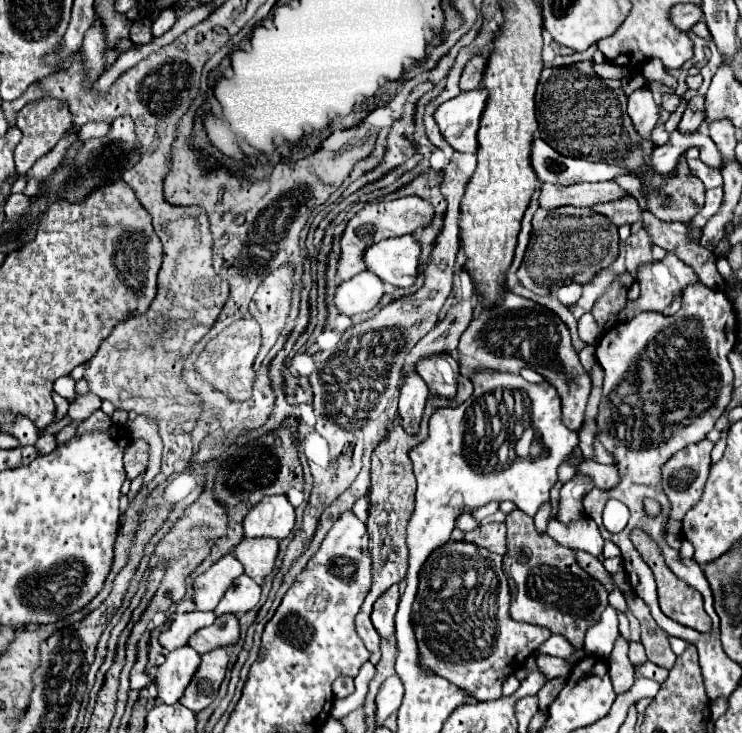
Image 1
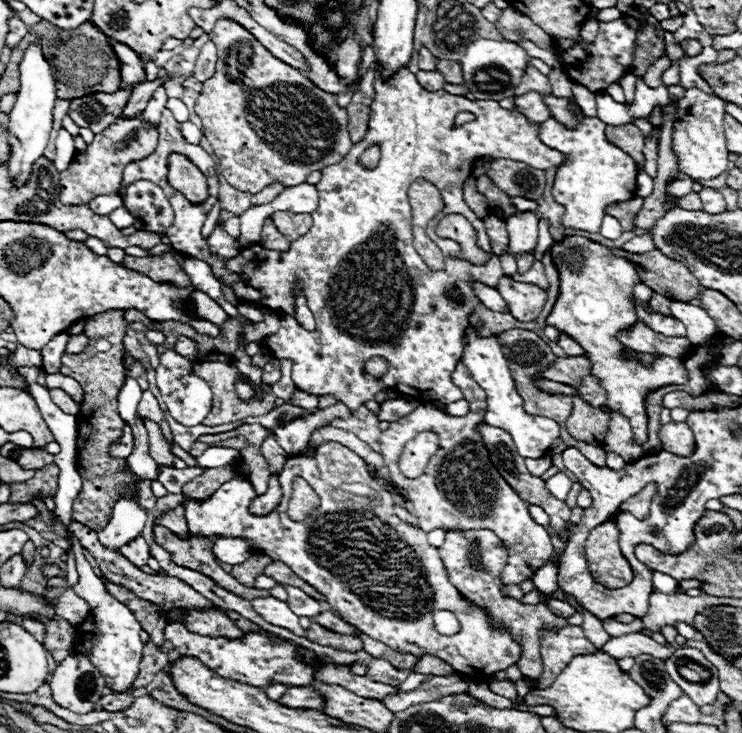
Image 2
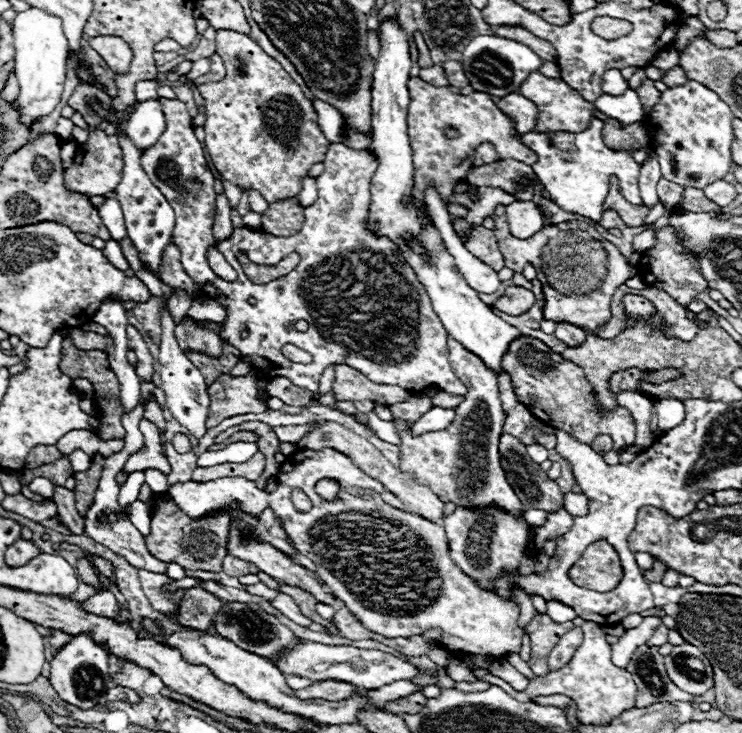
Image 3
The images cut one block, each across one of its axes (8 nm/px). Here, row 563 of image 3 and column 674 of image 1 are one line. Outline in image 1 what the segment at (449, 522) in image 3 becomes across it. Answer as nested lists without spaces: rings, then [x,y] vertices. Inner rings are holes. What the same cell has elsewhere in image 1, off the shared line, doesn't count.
[[[700,440],[696,444],[686,446],[684,450],[676,452],[664,466],[662,466],[662,488],[670,500],[670,518],[682,520],[684,514],[700,500],[704,482],[708,478],[708,468],[710,468],[710,452],[714,444],[708,440]]]

